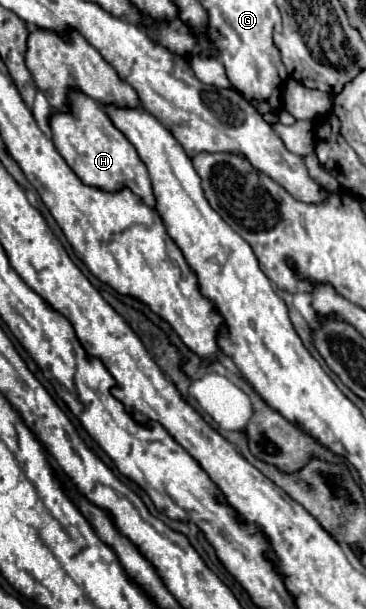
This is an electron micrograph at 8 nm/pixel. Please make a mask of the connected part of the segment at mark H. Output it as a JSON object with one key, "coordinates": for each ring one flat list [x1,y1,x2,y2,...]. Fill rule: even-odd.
{"coordinates":[[74,93,74,99,70,99,70,111,52,115,50,129,58,153,66,159,70,169,80,177,84,185,108,193,130,189,142,199,142,203,156,211,156,197,146,165,142,163,136,147,122,135,122,131,114,127,108,113,98,103,94,103,94,99,90,99,88,95]]}

